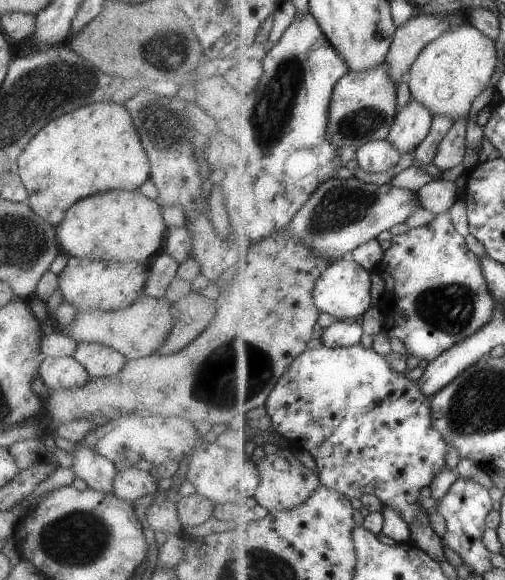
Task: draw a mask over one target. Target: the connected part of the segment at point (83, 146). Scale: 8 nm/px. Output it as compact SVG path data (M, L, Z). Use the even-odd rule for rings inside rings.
M96 102L50 120L18 154L16 165L29 208L53 227L75 201L105 191L134 191L149 176L149 161L122 104Z

